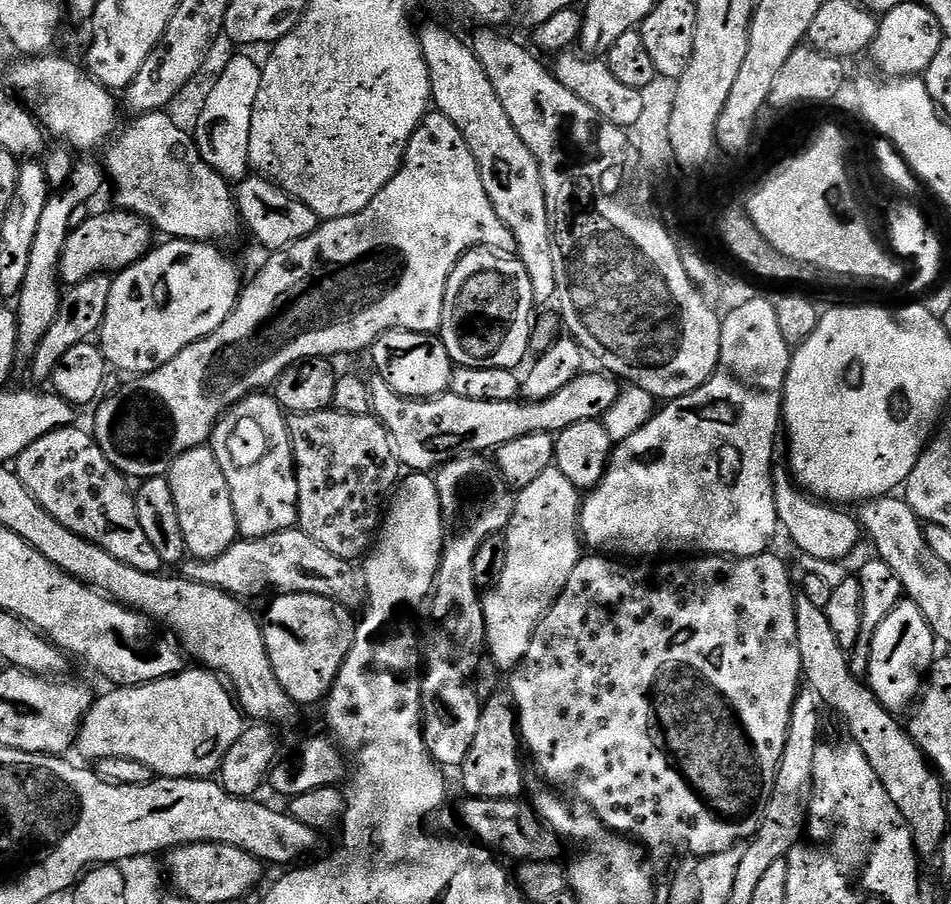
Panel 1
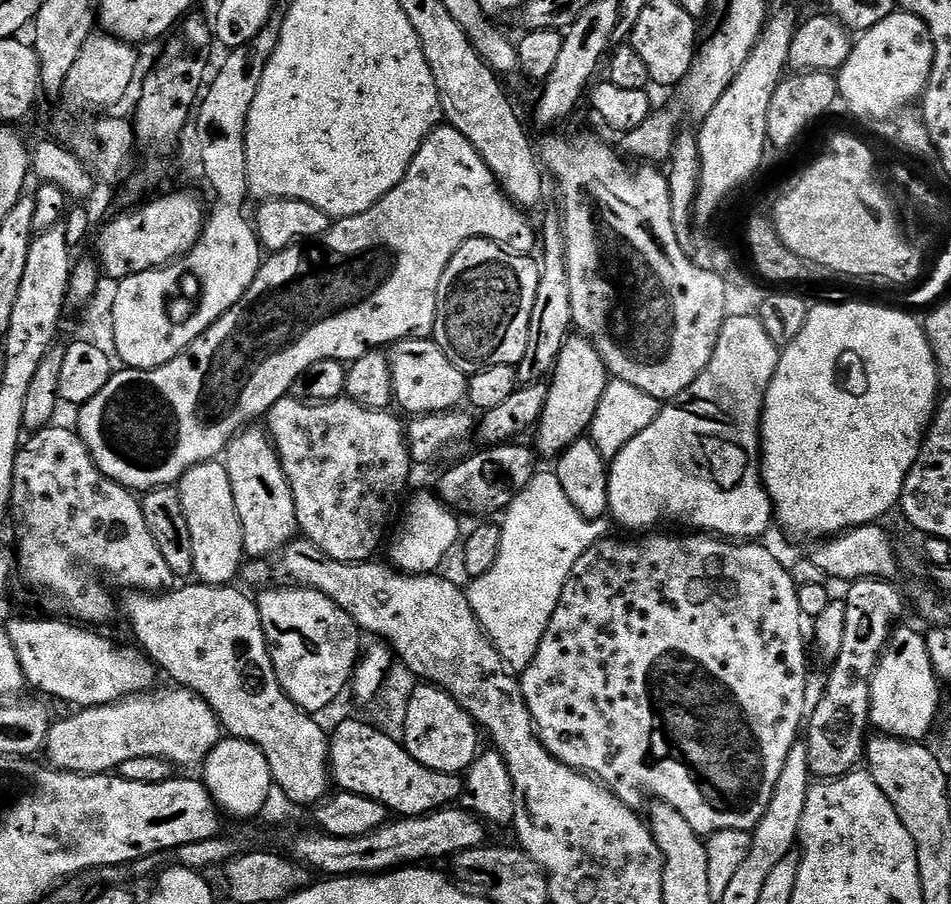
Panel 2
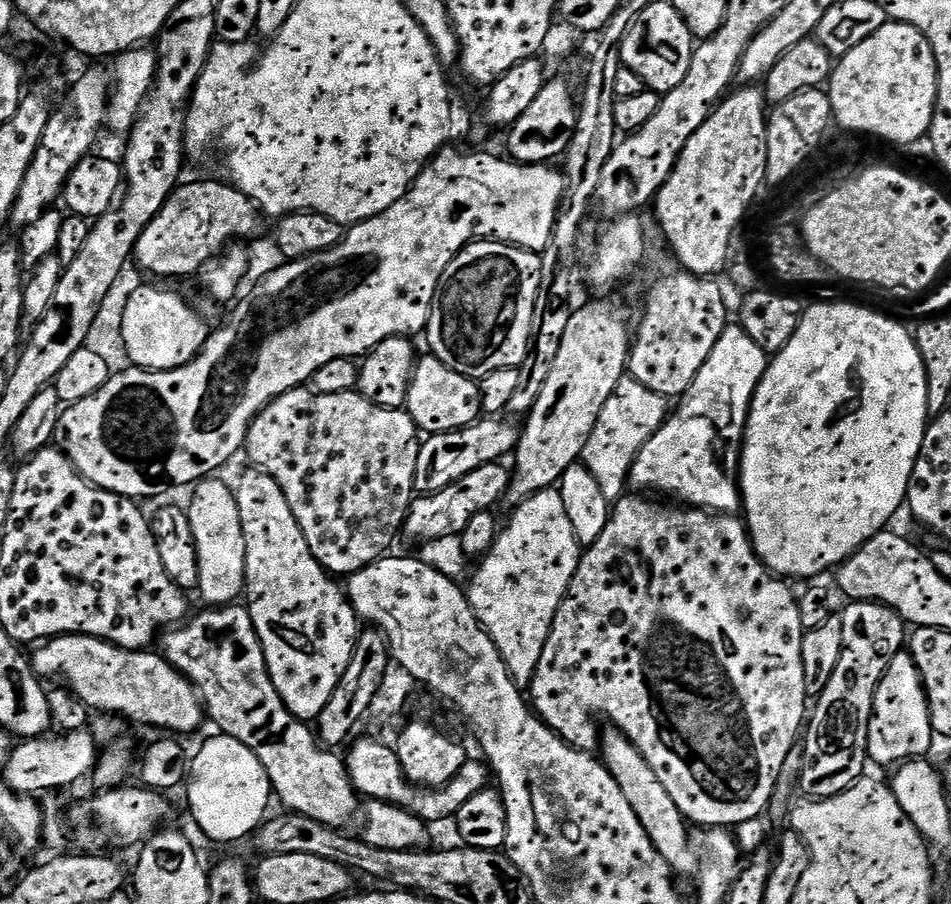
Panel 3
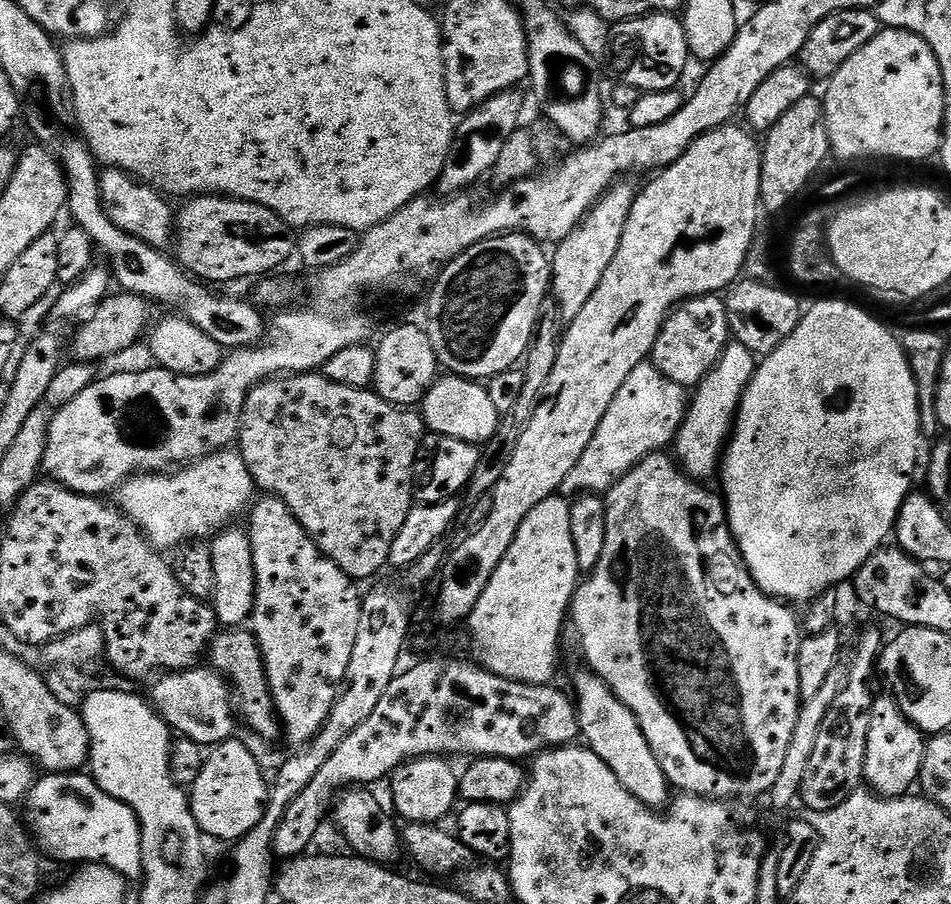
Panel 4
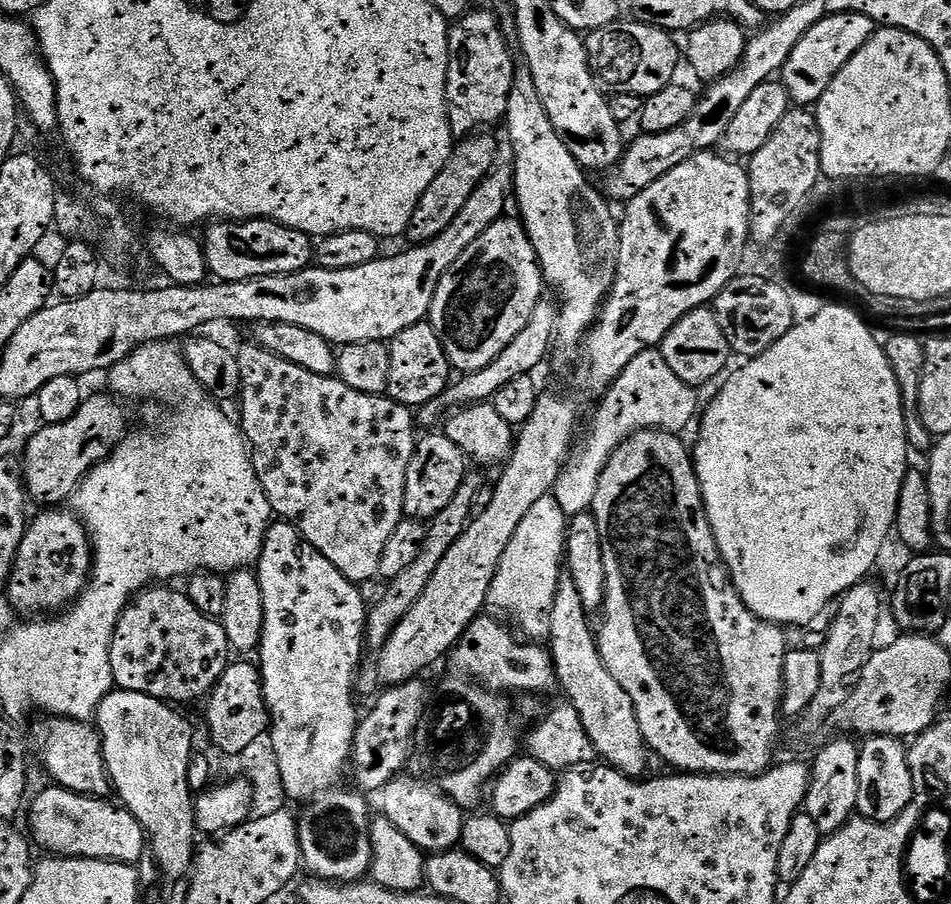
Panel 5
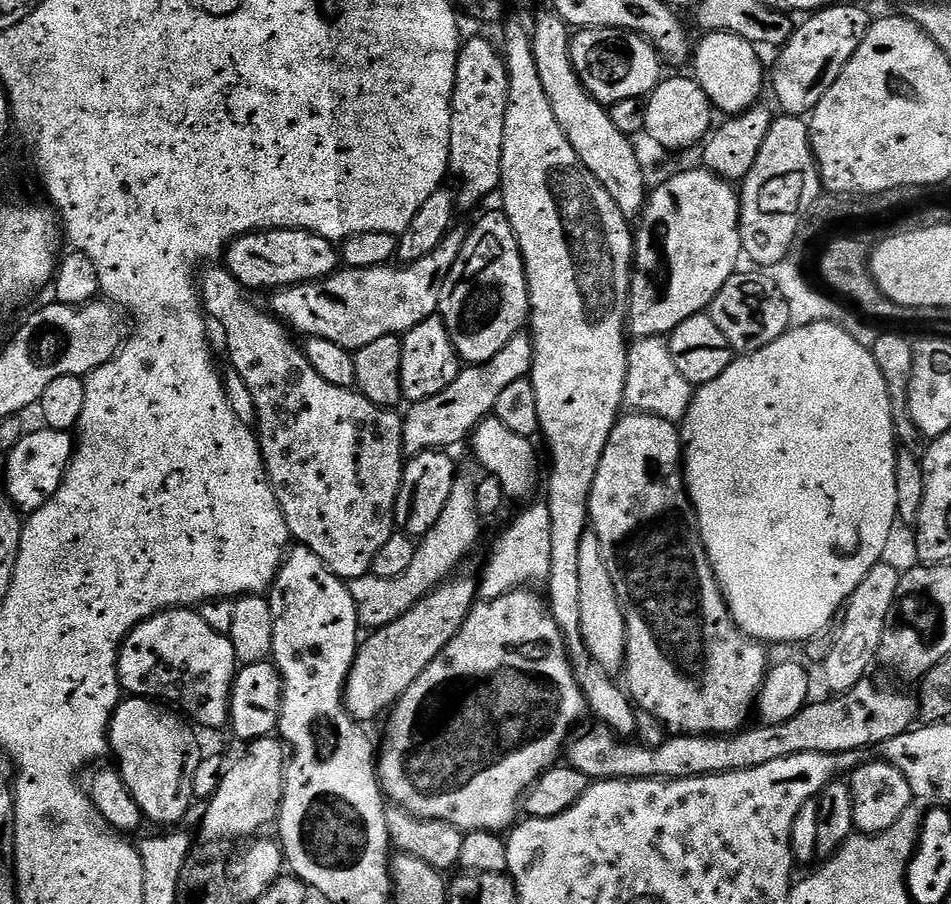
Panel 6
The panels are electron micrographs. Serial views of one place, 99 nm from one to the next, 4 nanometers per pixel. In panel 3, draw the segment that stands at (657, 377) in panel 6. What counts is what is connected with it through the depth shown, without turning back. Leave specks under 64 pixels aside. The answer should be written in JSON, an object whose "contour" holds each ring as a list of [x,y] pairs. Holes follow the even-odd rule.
{"contour":[[[631,376],[621,379],[614,394],[607,399],[594,431],[586,442],[581,461],[597,479],[598,486],[602,487],[602,494],[609,503],[615,504],[625,495],[625,486],[628,486],[633,462],[642,446],[667,420],[670,412],[668,404],[669,401],[665,397],[642,386]]]}

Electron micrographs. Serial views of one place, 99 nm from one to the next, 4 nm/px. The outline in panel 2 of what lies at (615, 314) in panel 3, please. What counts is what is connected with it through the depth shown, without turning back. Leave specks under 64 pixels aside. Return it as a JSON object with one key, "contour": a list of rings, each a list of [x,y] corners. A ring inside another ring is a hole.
{"contour":[[[579,334],[569,335],[556,360],[556,366],[550,373],[546,406],[534,429],[534,448],[541,457],[559,457],[565,448],[569,448],[575,440],[581,439],[589,431],[595,410],[598,409],[599,400],[609,381],[608,367],[602,362],[592,343]]]}

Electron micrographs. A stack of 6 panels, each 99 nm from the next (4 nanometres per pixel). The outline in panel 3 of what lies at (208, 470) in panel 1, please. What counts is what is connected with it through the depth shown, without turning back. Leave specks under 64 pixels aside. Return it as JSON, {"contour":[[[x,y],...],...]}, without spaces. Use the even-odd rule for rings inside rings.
{"contour":[[[205,478],[191,489],[192,501],[186,504],[186,511],[190,518],[190,530],[194,530],[194,546],[198,550],[198,595],[205,600],[208,606],[232,606],[237,603],[236,600],[245,595],[246,592],[246,538],[242,534],[242,518],[238,514],[238,502],[236,501],[235,491],[231,487],[227,488],[220,478]]]}

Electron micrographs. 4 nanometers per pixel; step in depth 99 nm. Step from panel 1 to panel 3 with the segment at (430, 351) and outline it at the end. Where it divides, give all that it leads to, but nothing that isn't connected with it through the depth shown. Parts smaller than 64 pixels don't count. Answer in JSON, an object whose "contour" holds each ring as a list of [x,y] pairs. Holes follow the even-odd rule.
{"contour":[[[421,355],[412,371],[412,381],[408,391],[406,410],[421,433],[449,432],[475,424],[482,416],[480,385],[473,377],[450,370],[436,356]]]}

